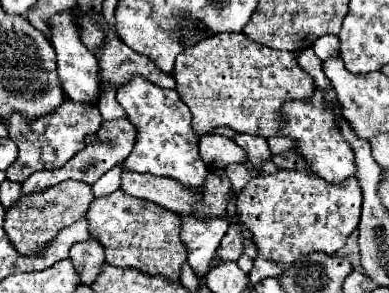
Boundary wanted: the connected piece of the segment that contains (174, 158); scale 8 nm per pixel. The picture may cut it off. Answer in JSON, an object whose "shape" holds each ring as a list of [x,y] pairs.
{"shape":[[[133,74],[117,88],[117,102],[125,108],[127,118],[137,128],[137,140],[125,162],[111,168],[95,184],[95,197],[107,196],[119,189],[121,172],[149,172],[155,176],[171,176],[193,190],[201,190],[209,168],[201,162],[197,152],[197,136],[191,130],[191,112],[179,98],[177,90],[155,86],[141,74]]]}

